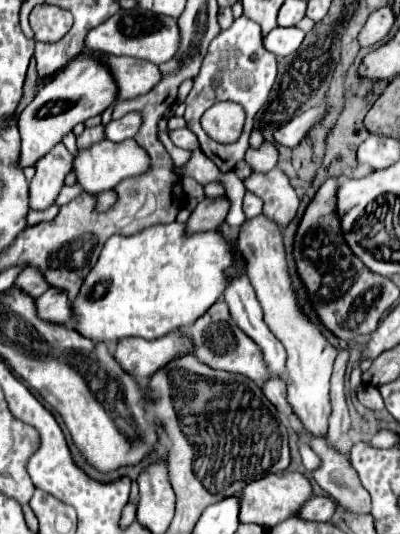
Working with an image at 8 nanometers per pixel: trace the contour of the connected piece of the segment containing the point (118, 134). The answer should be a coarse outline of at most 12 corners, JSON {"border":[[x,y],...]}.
{"border":[[128,112],[106,124],[106,138],[122,142],[134,138],[142,114]]}

